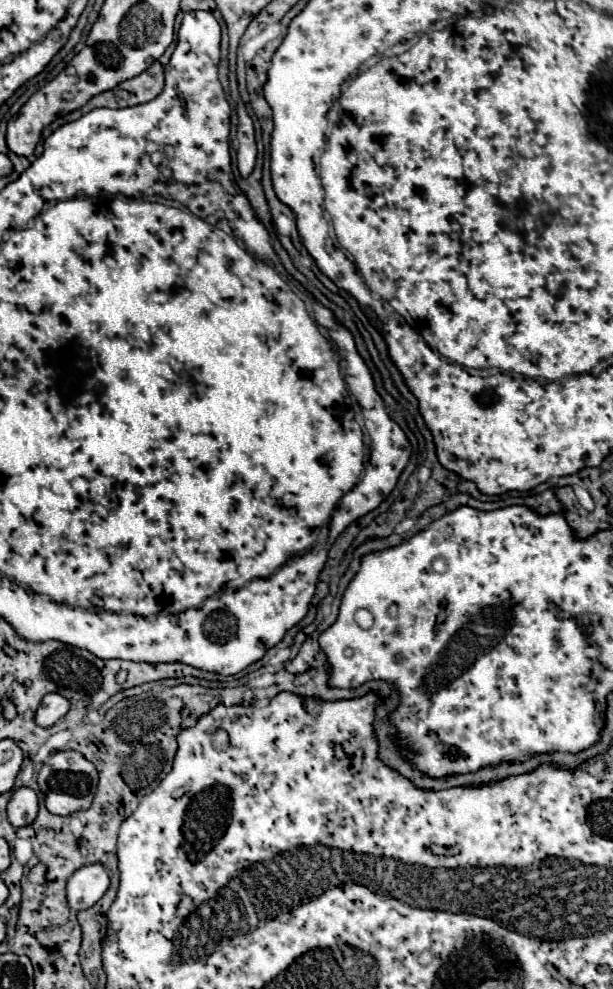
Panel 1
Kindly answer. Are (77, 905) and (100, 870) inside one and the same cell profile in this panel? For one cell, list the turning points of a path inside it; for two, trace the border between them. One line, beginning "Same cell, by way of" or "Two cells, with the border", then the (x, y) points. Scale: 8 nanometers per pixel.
Same cell, by way of (76, 905), (75, 882)

